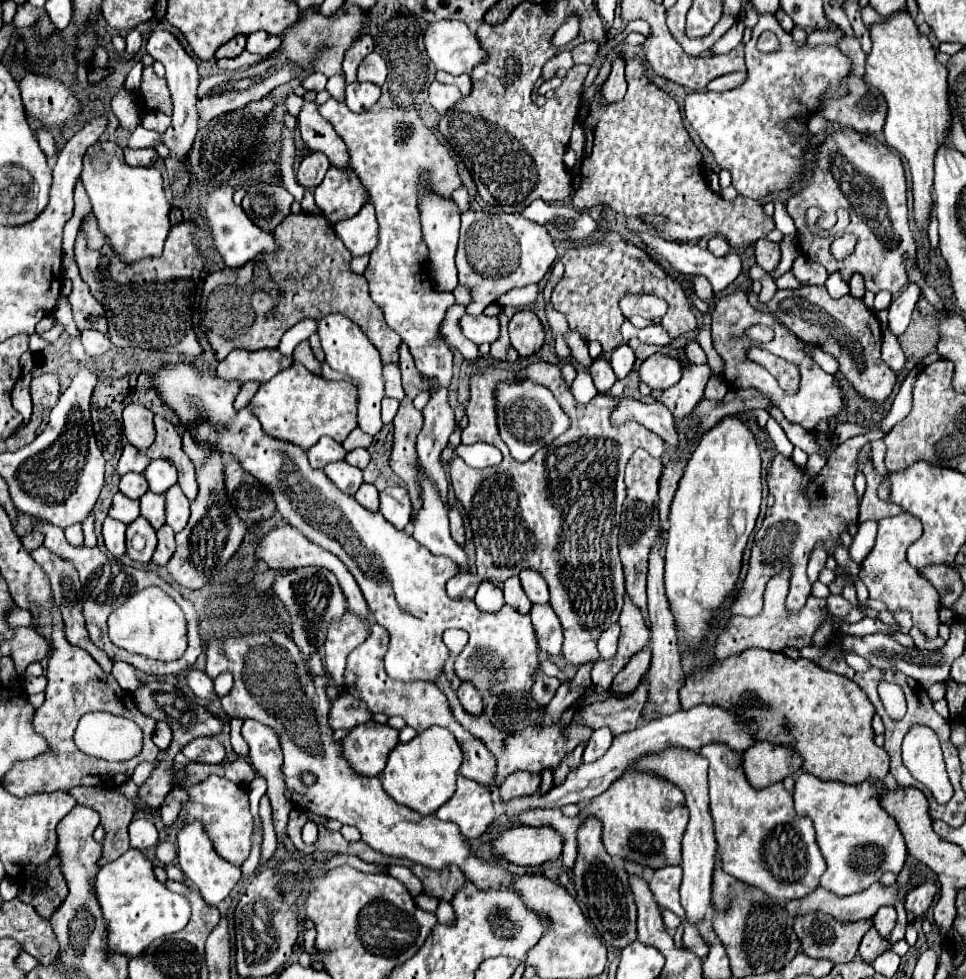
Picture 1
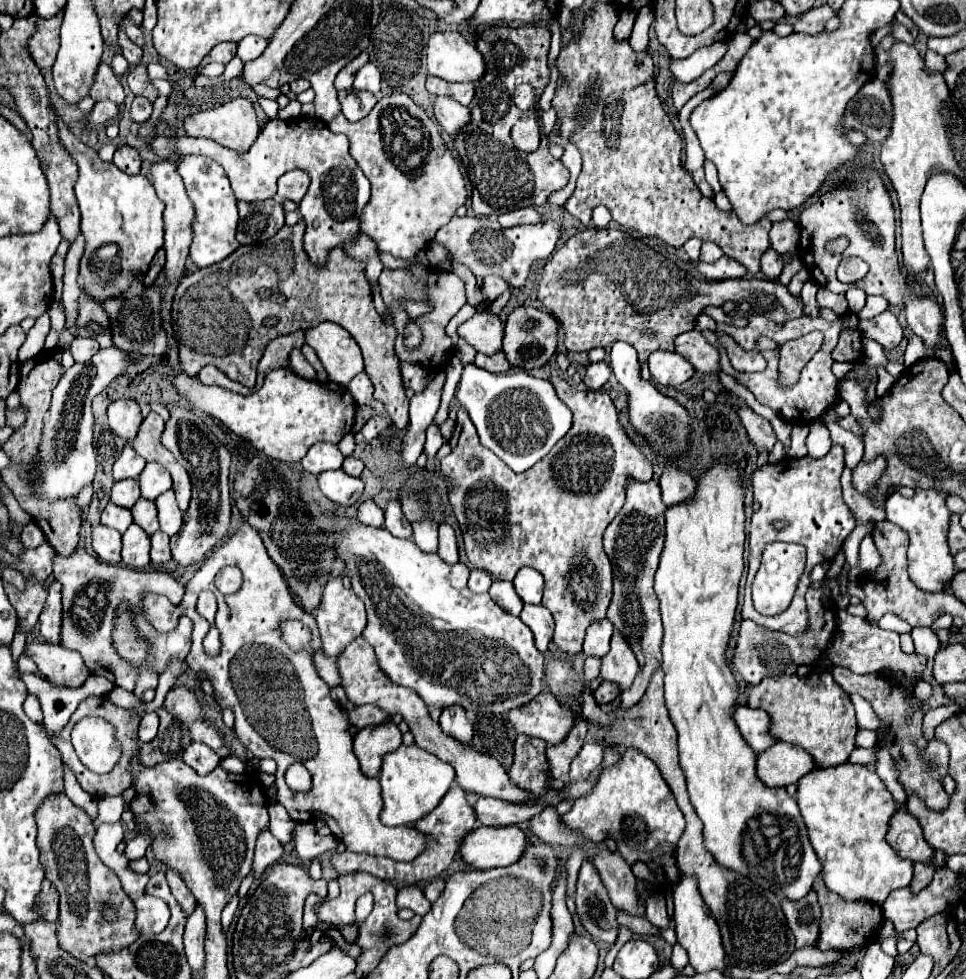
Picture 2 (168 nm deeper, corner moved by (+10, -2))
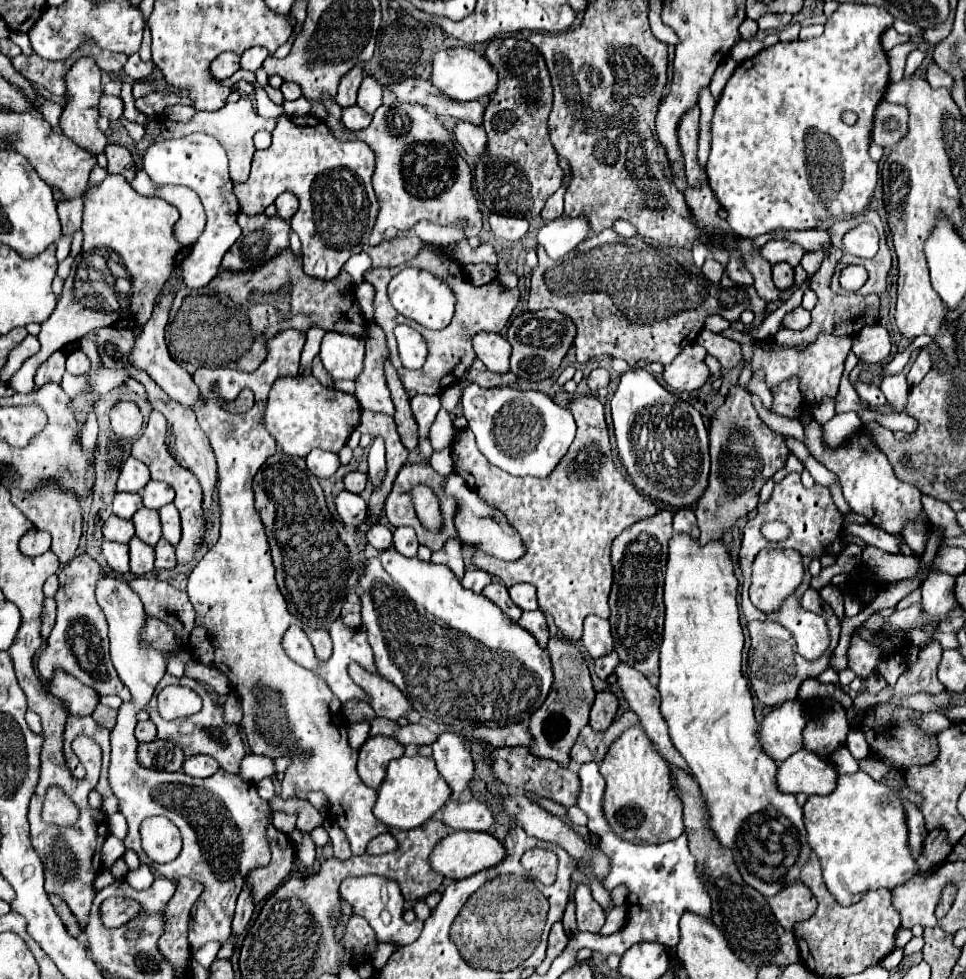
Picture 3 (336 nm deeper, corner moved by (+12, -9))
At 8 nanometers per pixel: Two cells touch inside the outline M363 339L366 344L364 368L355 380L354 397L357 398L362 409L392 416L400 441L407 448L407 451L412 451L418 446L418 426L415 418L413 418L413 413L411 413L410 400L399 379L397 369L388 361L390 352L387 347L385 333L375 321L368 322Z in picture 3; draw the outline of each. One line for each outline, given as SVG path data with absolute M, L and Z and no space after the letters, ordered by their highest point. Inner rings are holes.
M375 321L368 322L366 334L364 368L355 380L354 397L362 409L392 416L394 405L384 375L384 361L389 359L386 336Z
M388 360L384 361L384 375L394 405L392 417L394 418L400 441L407 448L407 451L412 451L418 446L418 426L415 418L413 418L413 413L411 413L408 394L399 379L397 369Z

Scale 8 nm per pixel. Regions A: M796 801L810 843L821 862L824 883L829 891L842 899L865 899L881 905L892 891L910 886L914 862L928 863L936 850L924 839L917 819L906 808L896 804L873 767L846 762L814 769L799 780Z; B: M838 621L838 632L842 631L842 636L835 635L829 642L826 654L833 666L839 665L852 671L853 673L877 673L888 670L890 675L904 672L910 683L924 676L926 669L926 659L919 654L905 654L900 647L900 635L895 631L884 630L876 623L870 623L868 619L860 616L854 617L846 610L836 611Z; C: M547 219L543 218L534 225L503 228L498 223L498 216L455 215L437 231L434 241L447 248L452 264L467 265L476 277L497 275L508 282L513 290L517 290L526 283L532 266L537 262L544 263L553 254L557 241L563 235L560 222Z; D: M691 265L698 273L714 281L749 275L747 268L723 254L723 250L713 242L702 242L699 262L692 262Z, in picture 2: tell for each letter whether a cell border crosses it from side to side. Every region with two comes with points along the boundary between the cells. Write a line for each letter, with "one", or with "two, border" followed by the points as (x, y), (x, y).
A: two, border (899, 805), (889, 820), (889, 829), (885, 835), (885, 840), (901, 857), (913, 862)
B: one
C: one
D: two, border (724, 254), (711, 263), (699, 260)

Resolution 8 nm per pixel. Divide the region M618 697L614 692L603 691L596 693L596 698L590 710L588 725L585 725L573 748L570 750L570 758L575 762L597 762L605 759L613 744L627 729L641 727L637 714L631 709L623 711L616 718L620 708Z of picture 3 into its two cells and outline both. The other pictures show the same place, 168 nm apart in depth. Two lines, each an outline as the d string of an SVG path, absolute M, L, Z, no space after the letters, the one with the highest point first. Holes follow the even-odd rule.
M603 691L596 693L596 698L590 710L588 726L593 731L604 731L616 719L620 708L618 697L614 692Z
M631 709L623 711L623 714L614 719L604 731L593 731L591 726L585 725L570 750L571 760L580 764L601 763L609 752L611 744L617 741L625 730L633 727L641 727L641 722Z

